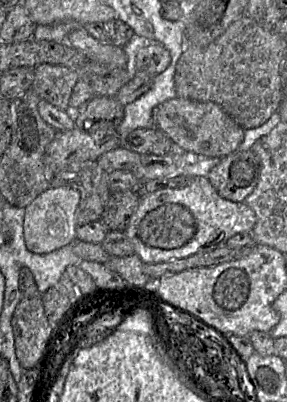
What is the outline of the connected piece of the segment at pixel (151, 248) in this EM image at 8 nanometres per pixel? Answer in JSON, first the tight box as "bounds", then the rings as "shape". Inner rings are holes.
{"bounds":[124,177,256,264],"shape":[[[194,177],[186,187],[163,188],[140,197],[124,232],[131,241],[135,254],[145,264],[153,264],[182,259],[225,246],[232,236],[253,230],[256,222],[255,212],[245,202],[232,202],[222,198],[208,177]]]}

